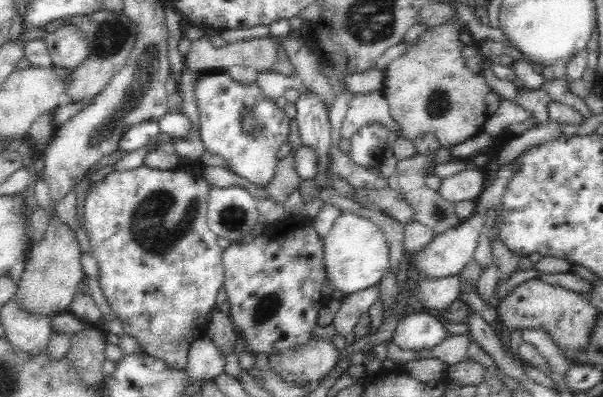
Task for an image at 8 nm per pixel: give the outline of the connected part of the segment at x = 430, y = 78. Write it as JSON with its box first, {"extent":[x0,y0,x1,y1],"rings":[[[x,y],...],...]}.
{"extent":[381,17,492,148],"rings":[[[459,17],[428,27],[401,56],[384,68],[381,91],[404,138],[413,141],[417,136],[435,134],[440,146],[449,148],[482,131],[490,115],[486,98],[492,88],[482,73],[466,67],[461,51],[463,44],[459,39],[459,34],[465,31]]]}

